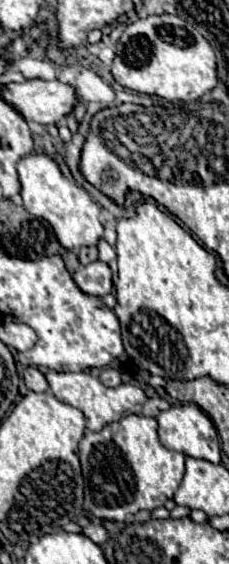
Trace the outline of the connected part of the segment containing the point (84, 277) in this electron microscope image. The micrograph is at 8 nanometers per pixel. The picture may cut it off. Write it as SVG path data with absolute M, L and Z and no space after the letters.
M93 261L85 267L79 267L73 273L73 281L77 283L77 287L93 297L103 297L107 293L113 291L113 283L111 283L111 269L101 263L101 261Z

